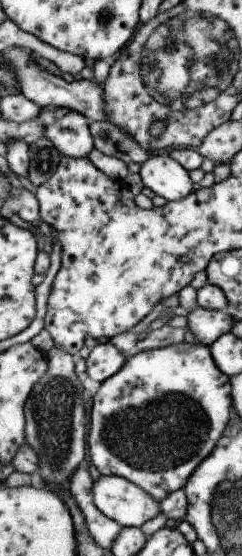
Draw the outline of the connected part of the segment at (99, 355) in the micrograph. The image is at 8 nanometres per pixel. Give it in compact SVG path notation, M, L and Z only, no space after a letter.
M110 340L104 344L99 343L90 350L89 357L86 359L89 385L105 382L107 378L115 376L125 366L125 362L127 362L125 355L119 352Z

